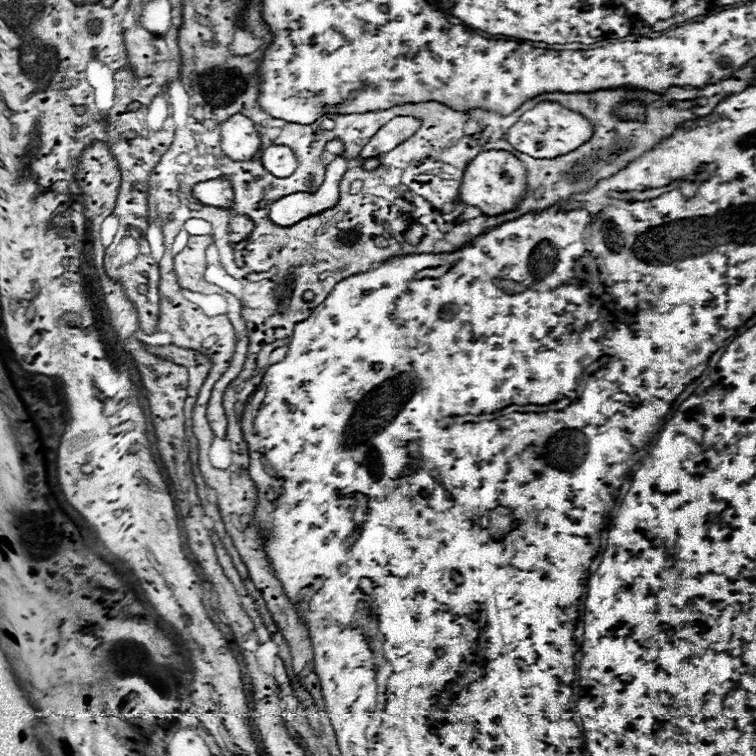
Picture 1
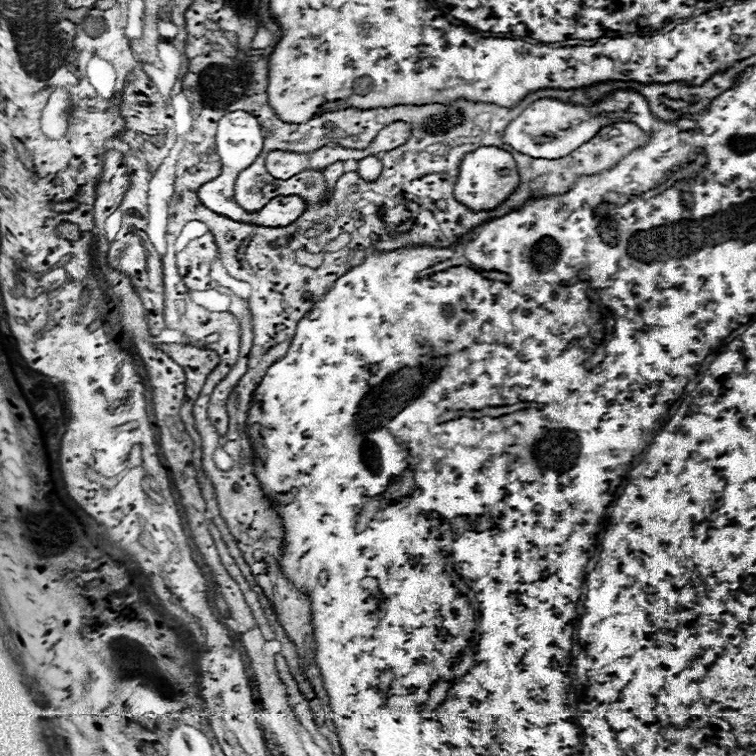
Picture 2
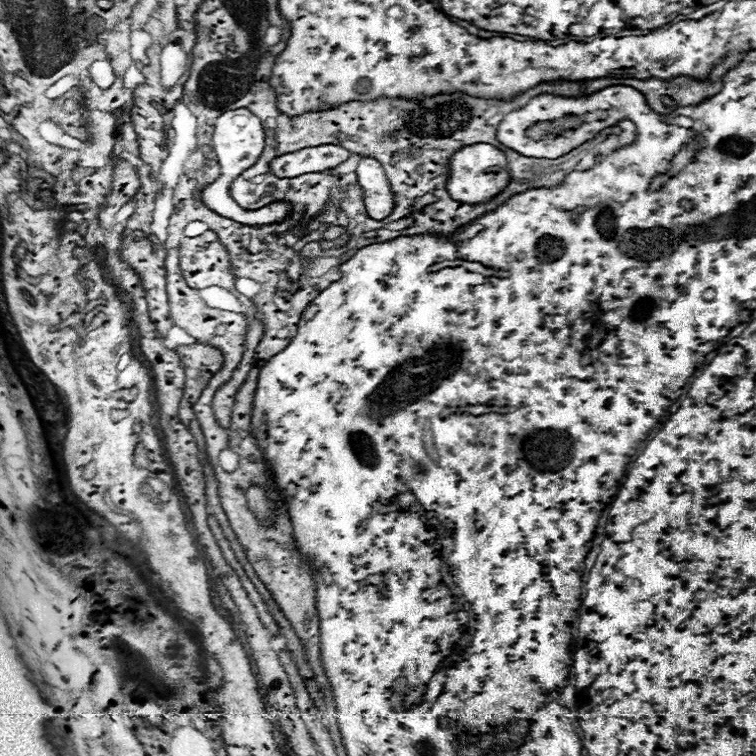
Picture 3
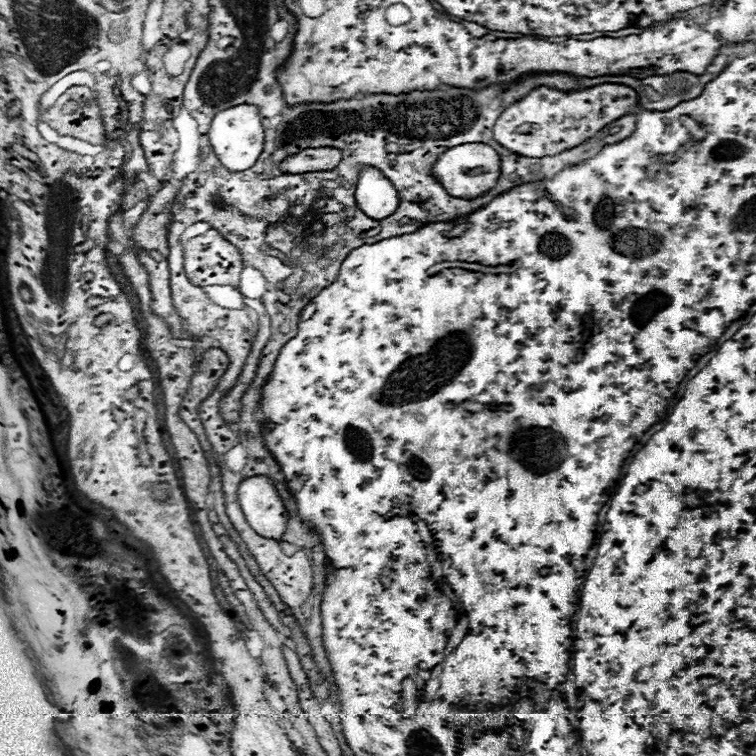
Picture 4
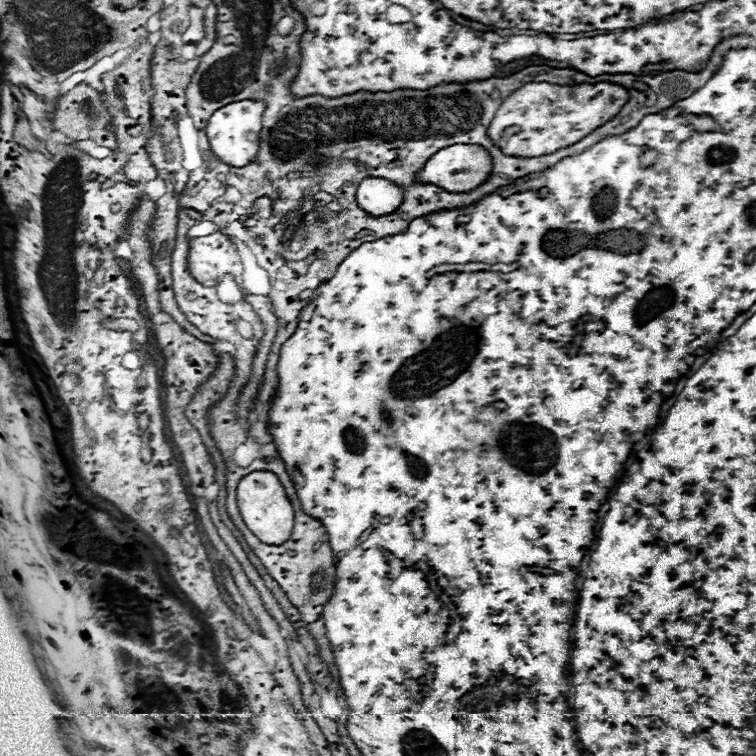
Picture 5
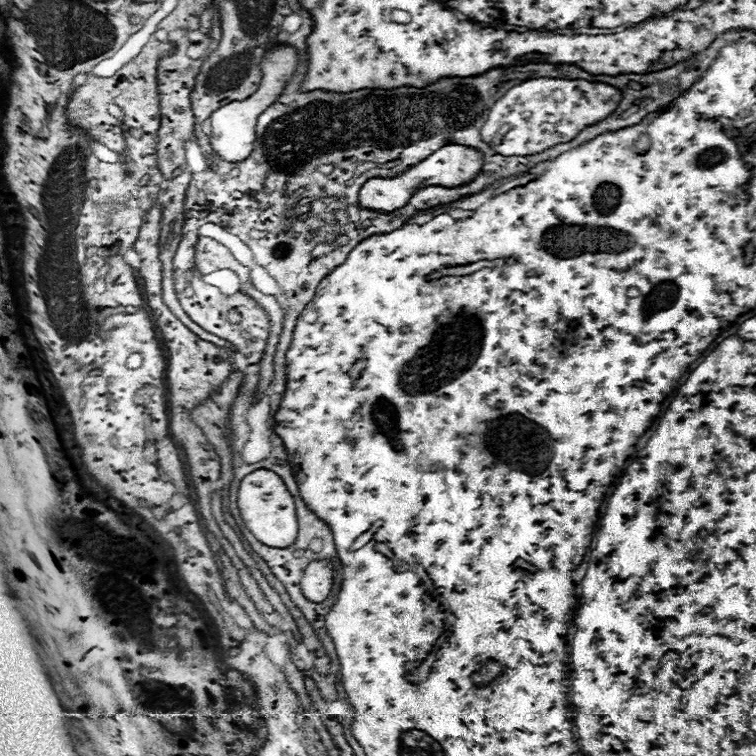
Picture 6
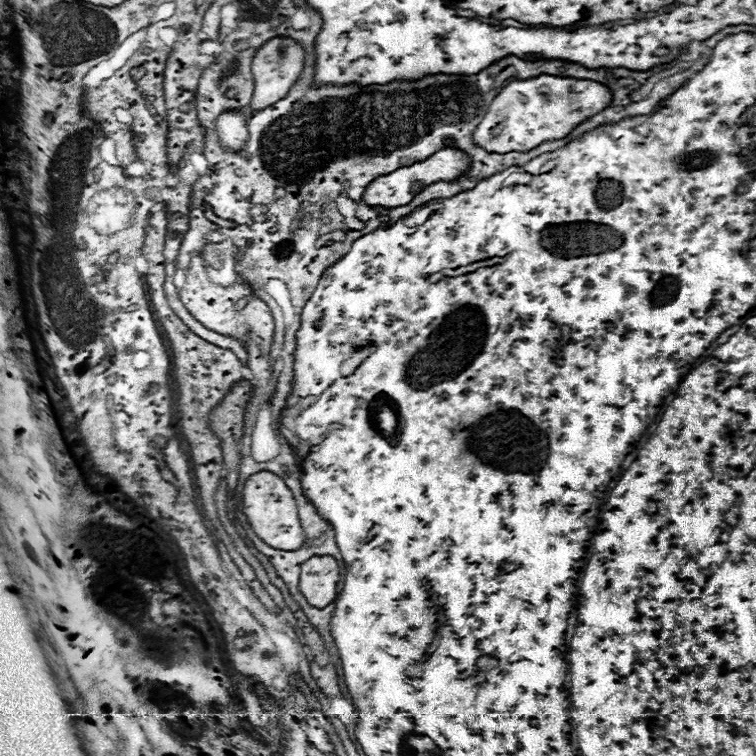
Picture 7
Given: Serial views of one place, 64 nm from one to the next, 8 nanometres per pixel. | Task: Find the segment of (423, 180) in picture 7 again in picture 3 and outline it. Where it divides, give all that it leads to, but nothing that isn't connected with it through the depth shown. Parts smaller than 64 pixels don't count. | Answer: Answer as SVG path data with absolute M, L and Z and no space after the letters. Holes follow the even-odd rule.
M490 144L464 146L464 148L456 150L448 162L446 190L454 200L462 200L468 204L478 204L482 200L490 200L510 182L510 174L508 174L506 164L508 164L506 156ZM360 160L356 174L368 216L374 220L384 220L390 216L394 210L394 198L382 166L376 160Z

